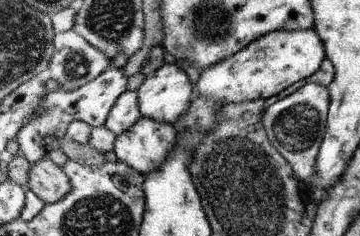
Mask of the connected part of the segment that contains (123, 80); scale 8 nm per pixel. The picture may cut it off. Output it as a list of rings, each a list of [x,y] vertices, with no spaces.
[[[109,63],[104,73],[74,91],[62,90],[46,93],[42,97],[42,111],[34,113],[34,117],[28,123],[24,123],[24,127],[16,135],[19,153],[33,165],[55,150],[58,141],[66,137],[67,127],[74,120],[85,121],[93,128],[104,126],[116,99],[127,90],[127,83],[128,79],[123,70],[116,69]]]

